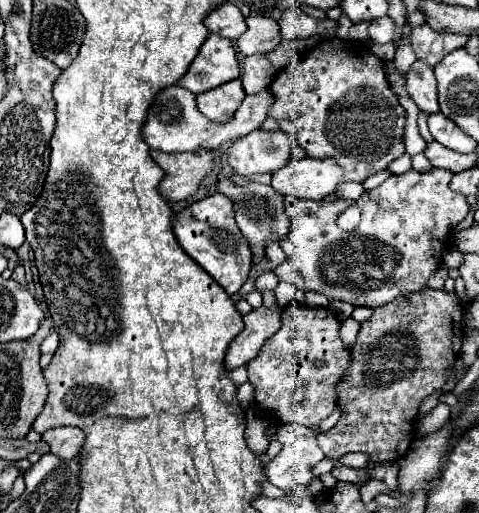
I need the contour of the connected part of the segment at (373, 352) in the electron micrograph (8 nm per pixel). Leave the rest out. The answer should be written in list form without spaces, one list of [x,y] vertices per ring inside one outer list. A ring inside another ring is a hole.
[[[424,287],[376,307],[372,317],[362,323],[352,345],[352,361],[336,385],[336,403],[342,415],[334,429],[316,437],[322,453],[334,461],[332,475],[338,481],[364,485],[370,479],[368,467],[372,463],[396,461],[406,455],[416,437],[416,415],[422,399],[442,389],[460,355],[462,313],[454,291]],[[350,451],[366,453],[368,465],[362,469],[344,467],[340,457]]]

